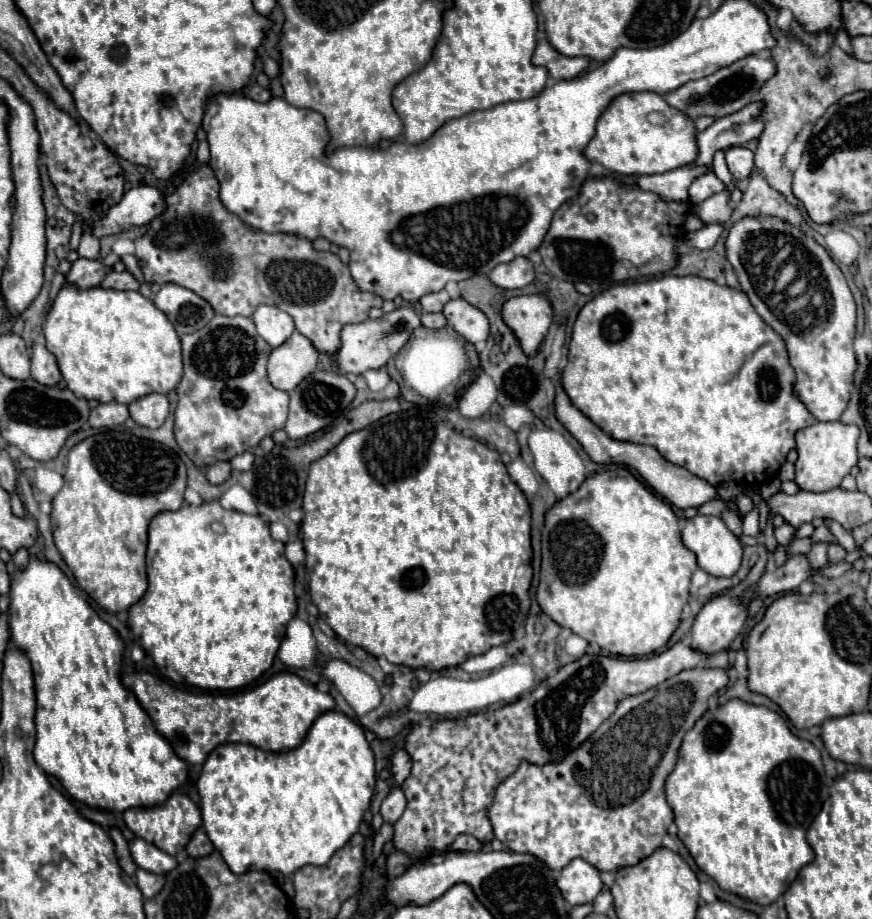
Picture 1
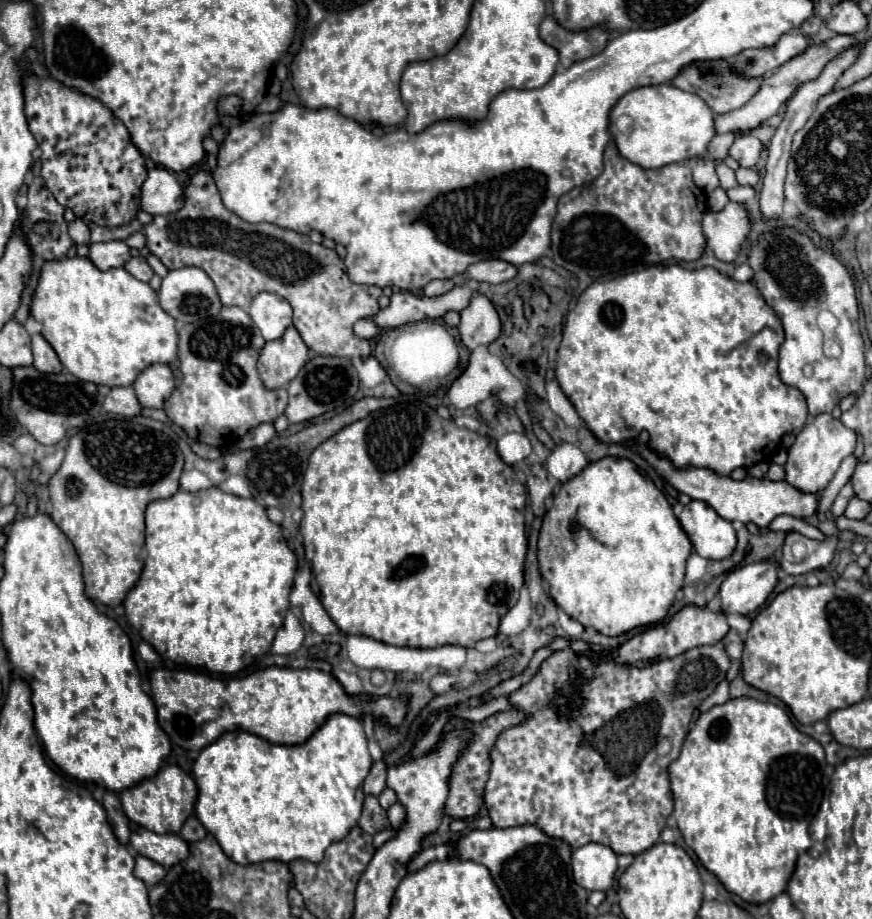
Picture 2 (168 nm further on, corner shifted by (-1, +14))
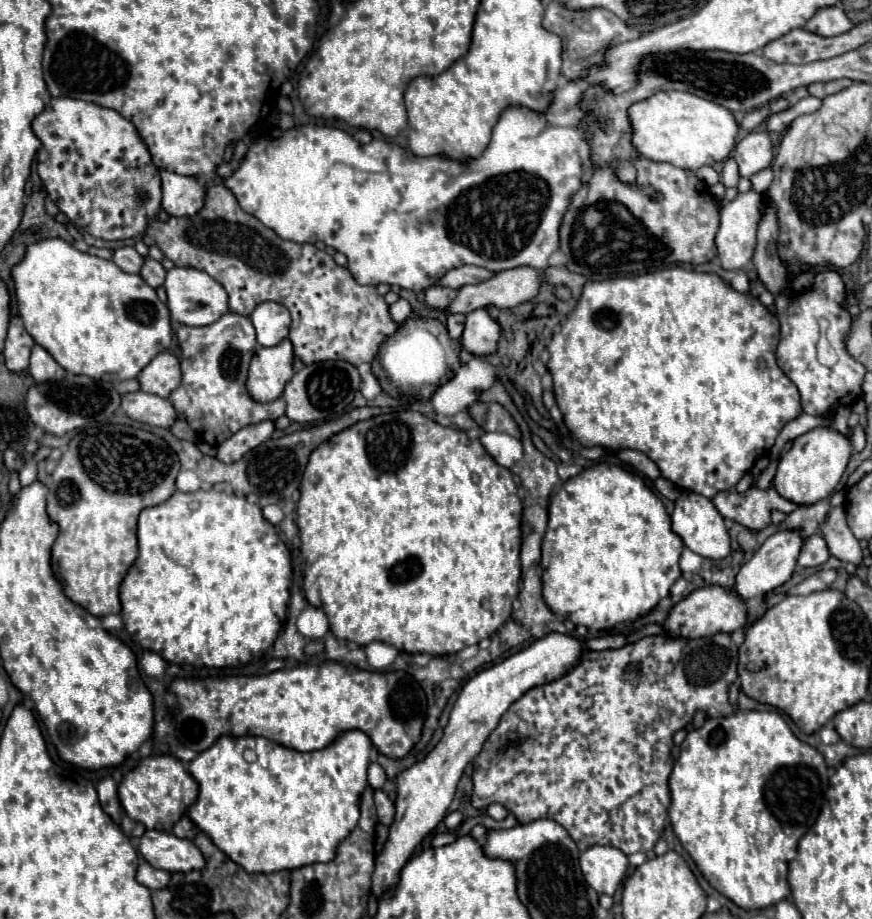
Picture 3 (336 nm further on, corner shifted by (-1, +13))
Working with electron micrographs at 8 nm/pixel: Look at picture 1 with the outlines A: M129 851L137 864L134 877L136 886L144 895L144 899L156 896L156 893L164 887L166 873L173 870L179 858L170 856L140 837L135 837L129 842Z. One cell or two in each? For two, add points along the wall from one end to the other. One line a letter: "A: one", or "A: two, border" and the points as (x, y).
A: two, border (137, 868), (141, 867), (164, 875)

